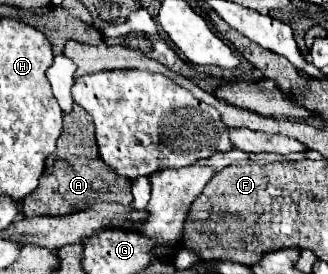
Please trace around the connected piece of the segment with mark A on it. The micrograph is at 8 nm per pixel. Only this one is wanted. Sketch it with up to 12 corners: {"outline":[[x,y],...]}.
{"outline":[[75,104],[25,218],[133,202],[131,180],[99,158],[93,120]]}

